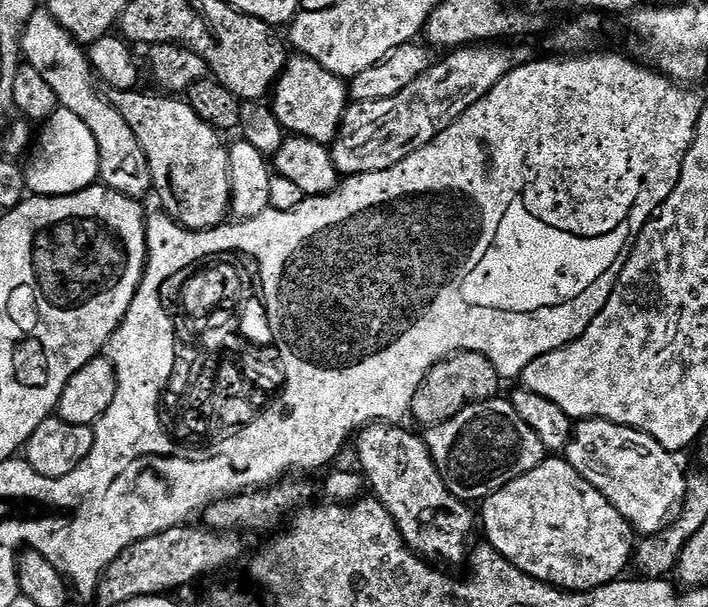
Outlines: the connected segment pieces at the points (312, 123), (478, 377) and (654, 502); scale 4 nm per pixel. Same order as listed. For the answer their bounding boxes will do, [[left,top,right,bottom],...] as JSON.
[[270,54,349,146],[411,352,502,426],[566,420,688,536]]

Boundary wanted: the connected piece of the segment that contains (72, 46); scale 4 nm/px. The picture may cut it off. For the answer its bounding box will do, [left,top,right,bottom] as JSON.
[20,10,152,198]

